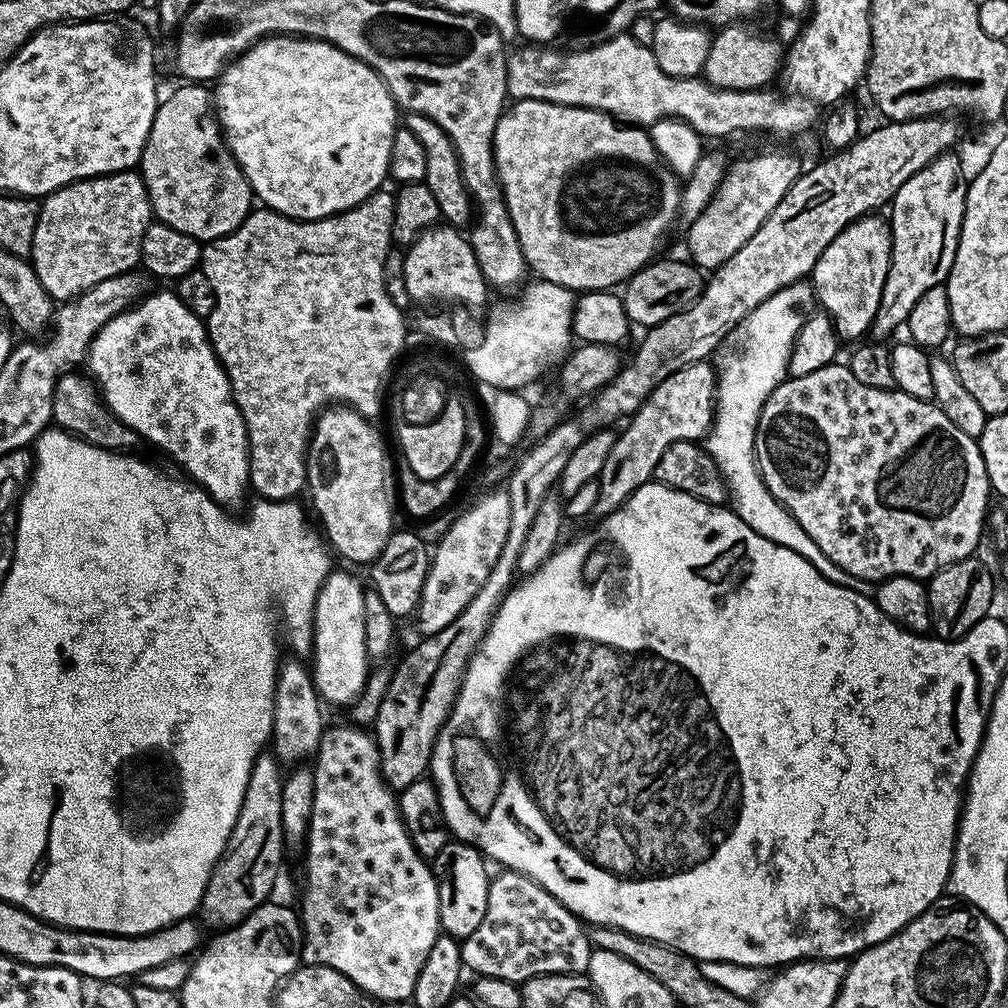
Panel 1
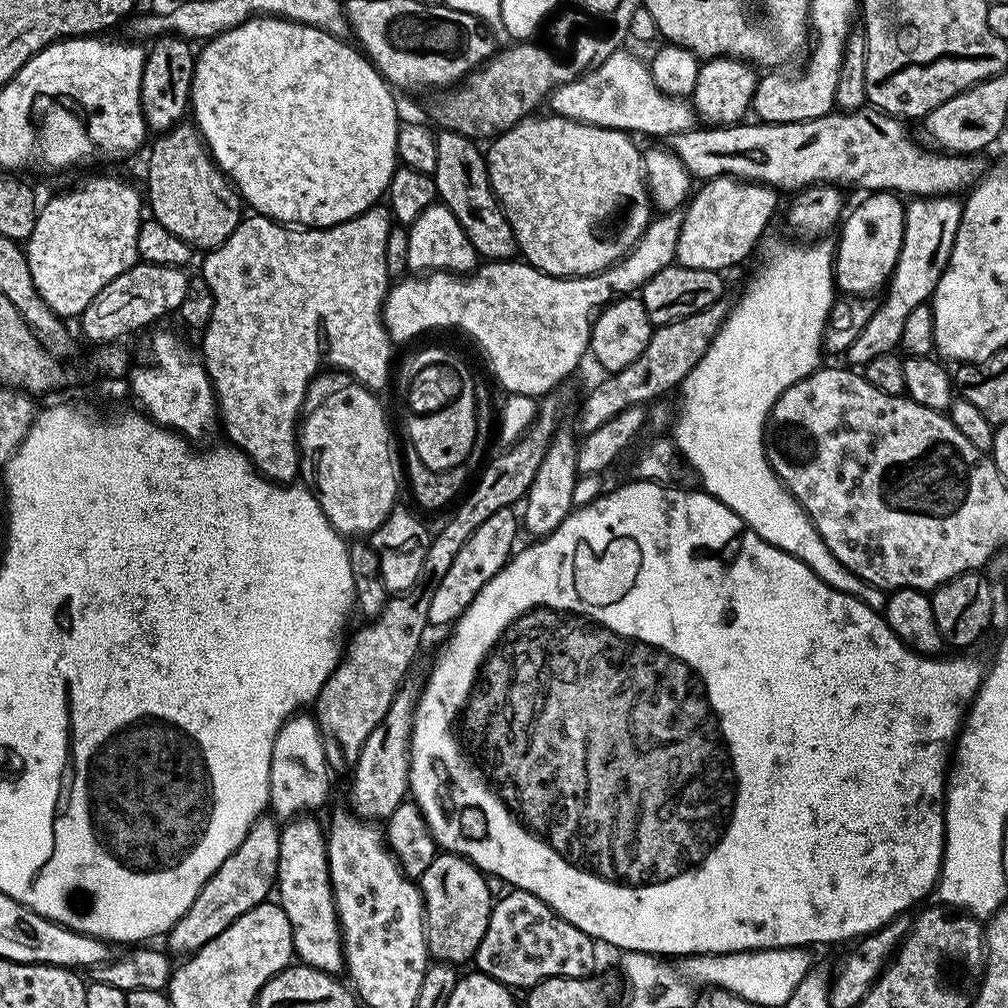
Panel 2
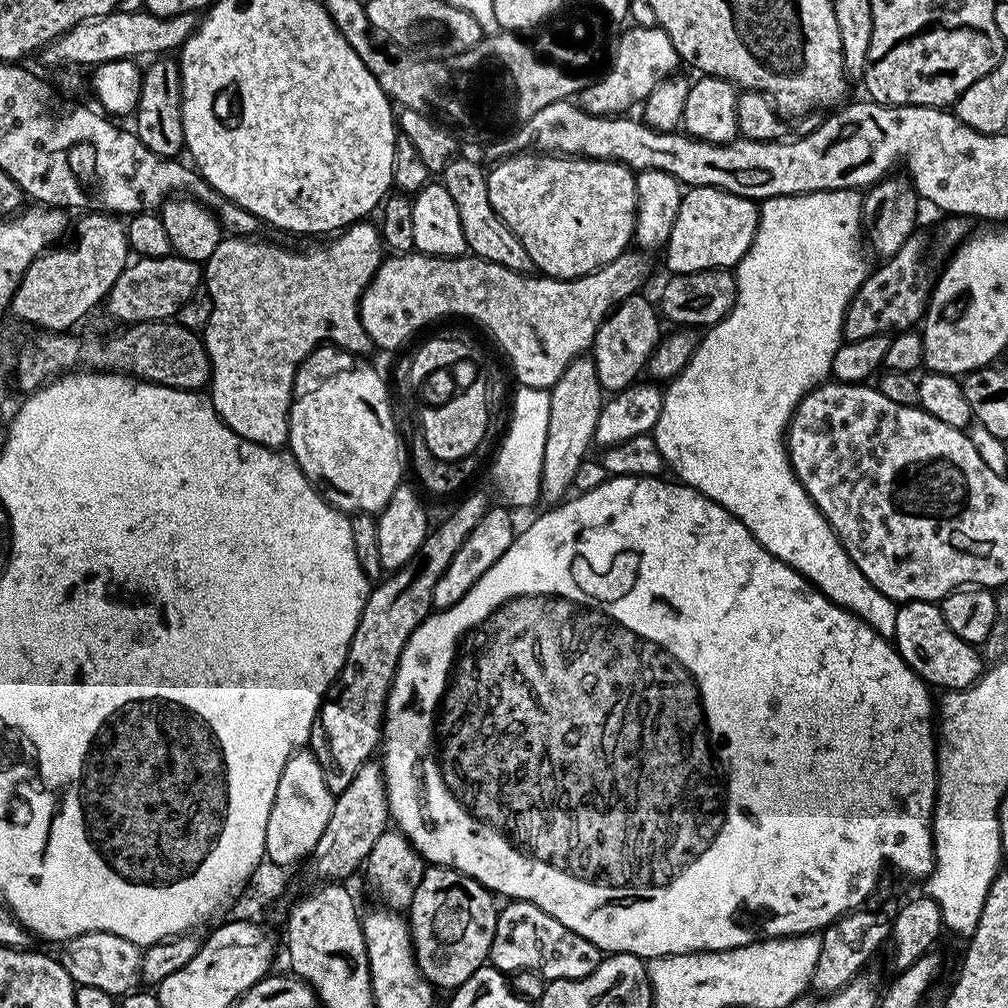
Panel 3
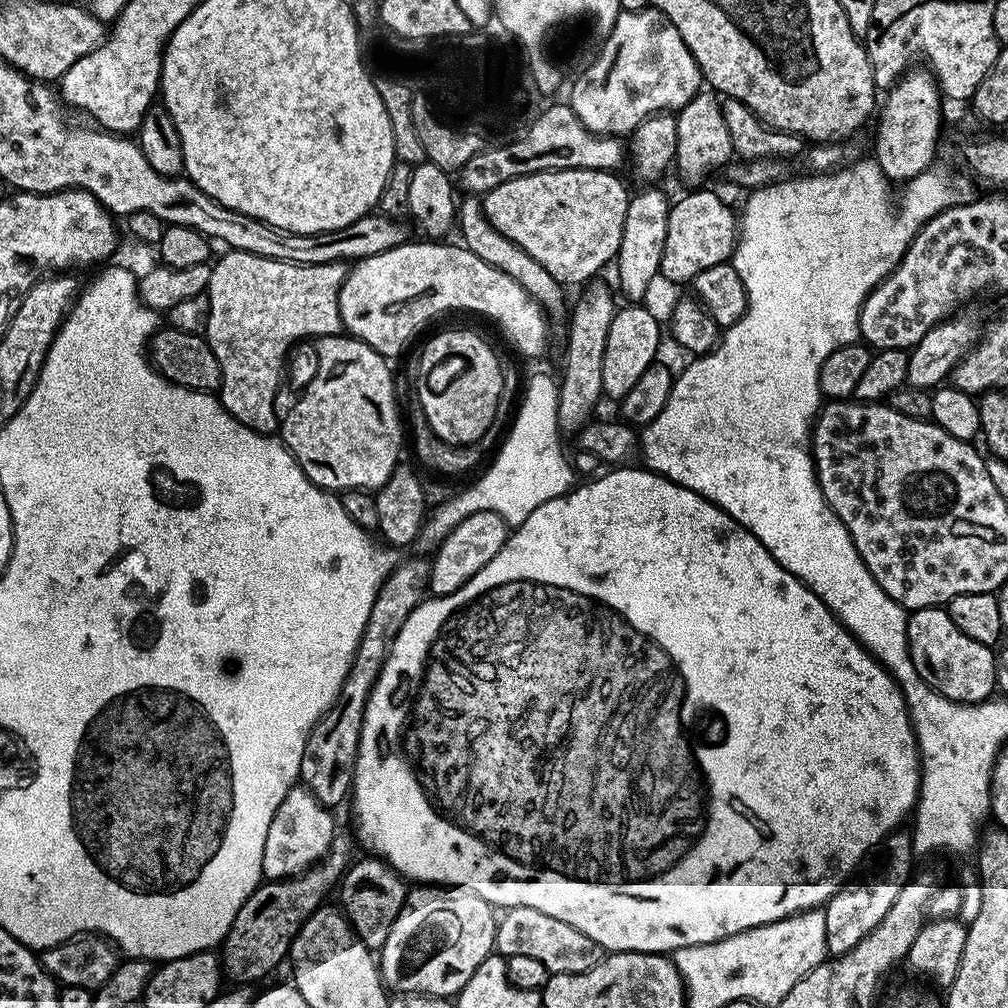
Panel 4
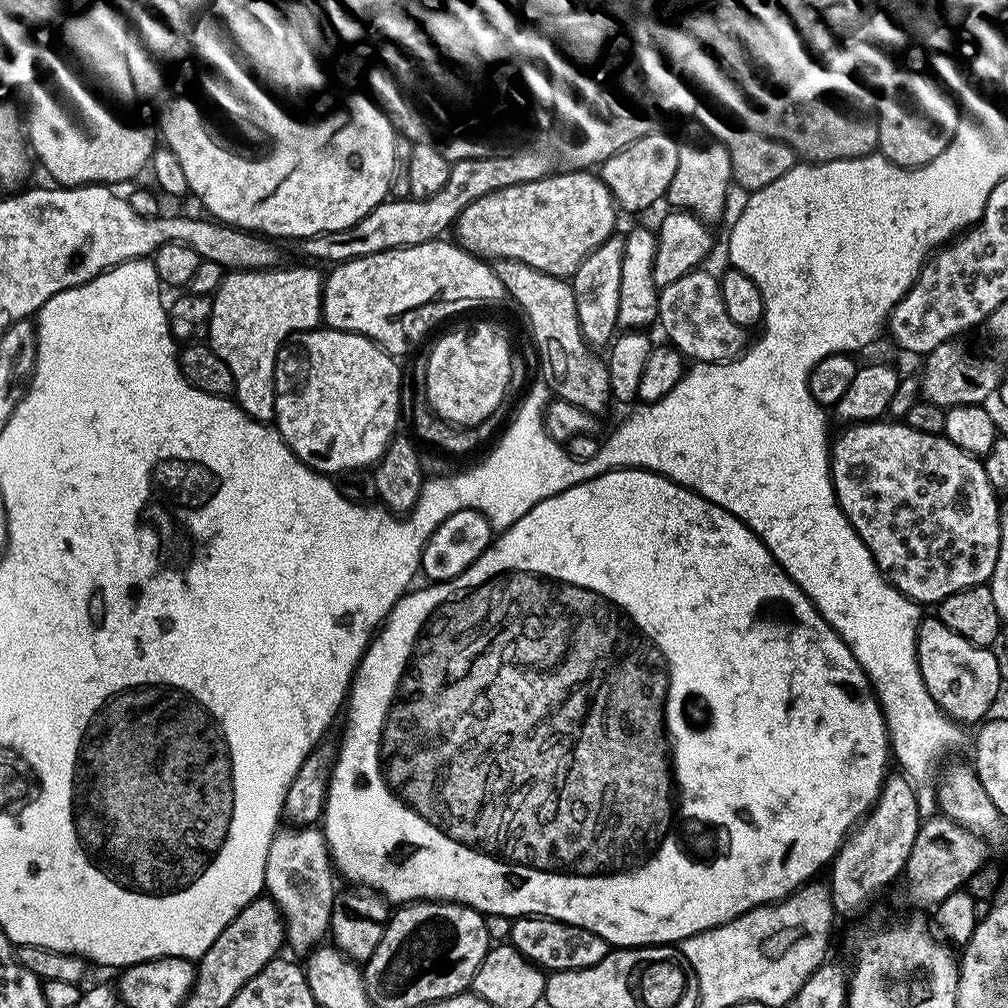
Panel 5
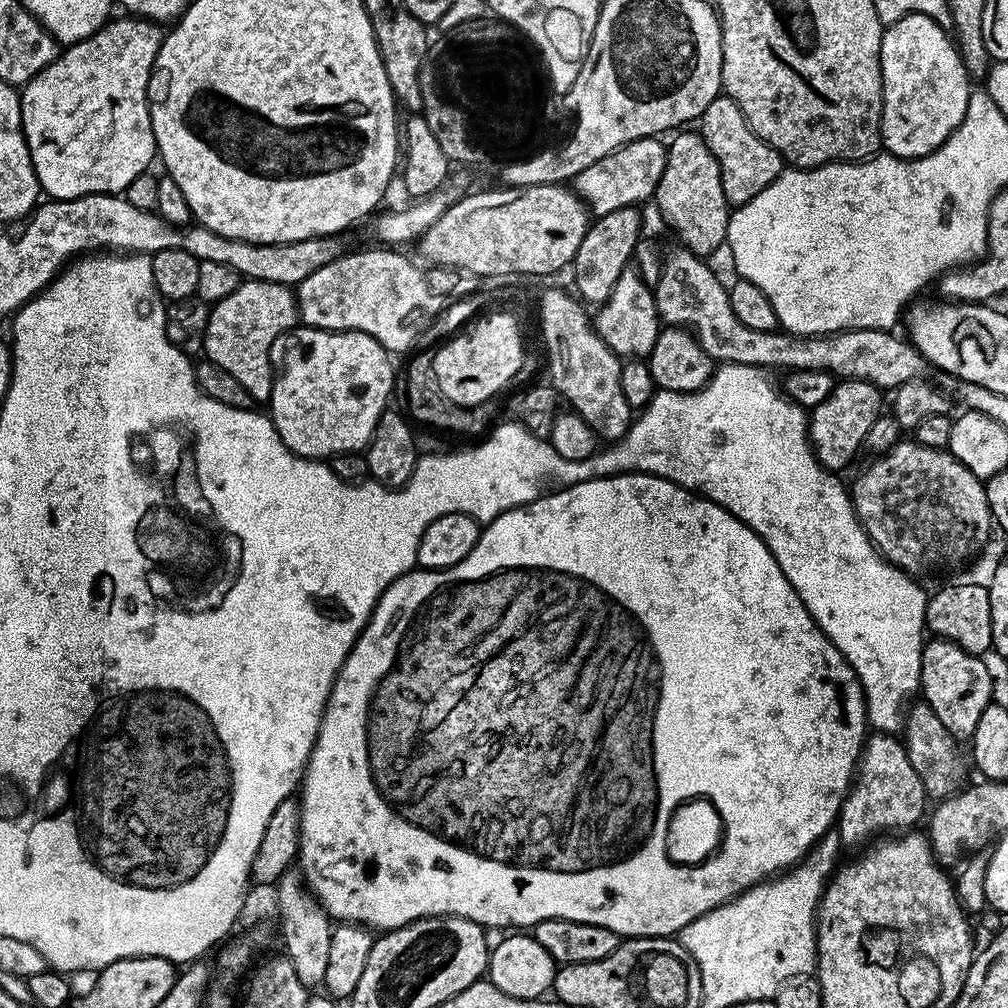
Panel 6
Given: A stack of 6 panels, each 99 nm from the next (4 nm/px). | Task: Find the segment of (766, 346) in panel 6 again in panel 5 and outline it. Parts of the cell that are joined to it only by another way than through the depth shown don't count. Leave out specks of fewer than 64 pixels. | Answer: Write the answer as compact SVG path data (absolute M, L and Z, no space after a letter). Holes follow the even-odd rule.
M693 270L659 289L658 328L668 335L667 343L692 362L719 364L736 359L749 343L749 333L730 314L722 302L719 279L703 270Z

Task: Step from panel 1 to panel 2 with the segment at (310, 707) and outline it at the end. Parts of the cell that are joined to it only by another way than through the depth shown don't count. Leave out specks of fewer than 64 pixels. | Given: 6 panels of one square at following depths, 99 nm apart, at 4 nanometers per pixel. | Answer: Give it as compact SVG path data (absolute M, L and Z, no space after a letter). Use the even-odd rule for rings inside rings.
M304 715L289 716L280 727L270 758L268 808L273 817L284 822L316 810L312 808L322 807L328 796L330 769L326 762L326 750L322 750L322 734L316 725L315 715Z

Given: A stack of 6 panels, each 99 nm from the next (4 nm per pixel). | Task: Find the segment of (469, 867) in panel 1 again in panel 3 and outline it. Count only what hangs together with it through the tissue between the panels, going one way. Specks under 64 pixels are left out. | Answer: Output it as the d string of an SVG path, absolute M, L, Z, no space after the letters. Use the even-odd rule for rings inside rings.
M425 867L422 882L414 890L414 902L406 909L406 919L412 931L412 954L429 984L455 990L474 970L485 967L494 942L495 902L493 893L474 878L453 868Z

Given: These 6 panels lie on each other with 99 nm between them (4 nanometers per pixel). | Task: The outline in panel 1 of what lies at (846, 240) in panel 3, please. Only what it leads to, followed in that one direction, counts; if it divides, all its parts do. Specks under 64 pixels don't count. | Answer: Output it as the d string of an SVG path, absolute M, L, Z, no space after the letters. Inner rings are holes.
M811 283L791 284L788 288L778 290L778 294L774 294L766 302L758 305L736 327L734 333L736 348L730 349L721 358L720 364L718 363L716 415L713 416L712 426L708 430L706 447L714 458L724 483L728 485L731 507L736 515L742 518L742 522L746 522L746 526L750 526L750 530L754 530L762 538L770 538L770 542L774 542L778 546L786 546L786 550L794 550L794 554L802 554L802 558L806 558L806 562L813 564L830 582L834 582L838 586L846 586L863 596L872 596L874 592L873 581L854 578L850 574L846 574L846 570L834 566L834 562L830 562L830 558L826 558L826 554L822 554L822 550L818 550L818 546L814 546L814 538L810 538L810 534L806 534L806 530L802 530L802 526L798 526L796 519L776 501L774 494L770 494L760 473L760 467L756 465L756 427L758 426L758 418L762 414L762 406L766 406L768 395L788 376L788 359L802 323L800 307L803 304L813 303L813 300L814 293Z

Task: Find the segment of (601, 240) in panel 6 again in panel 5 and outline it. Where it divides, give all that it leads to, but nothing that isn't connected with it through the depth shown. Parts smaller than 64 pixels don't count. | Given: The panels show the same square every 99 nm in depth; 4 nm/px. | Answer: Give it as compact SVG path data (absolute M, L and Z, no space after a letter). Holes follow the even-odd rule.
M613 234L602 246L594 251L579 264L570 283L574 290L575 306L578 309L579 326L583 338L589 347L600 350L611 343L618 326L618 291L621 286L622 254L625 252L625 237Z

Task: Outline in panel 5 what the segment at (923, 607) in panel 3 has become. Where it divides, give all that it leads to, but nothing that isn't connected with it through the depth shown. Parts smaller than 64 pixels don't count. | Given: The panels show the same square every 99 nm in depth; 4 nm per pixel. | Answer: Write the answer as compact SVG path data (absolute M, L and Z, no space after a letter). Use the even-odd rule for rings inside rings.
M939 618L921 619L916 629L916 661L930 698L961 726L976 726L989 715L1000 692L1000 660L992 648L983 648L950 630Z

